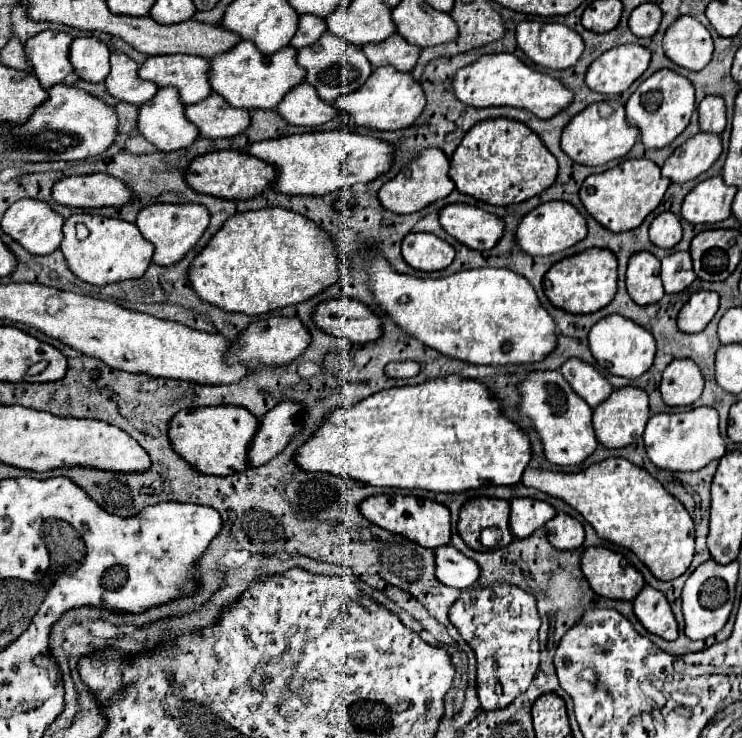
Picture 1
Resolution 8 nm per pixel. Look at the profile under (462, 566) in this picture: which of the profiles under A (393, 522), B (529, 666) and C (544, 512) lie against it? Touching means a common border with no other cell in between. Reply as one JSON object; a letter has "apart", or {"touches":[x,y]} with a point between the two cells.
{"A":{"touches":[442,545]},"B":{"touches":[468,587]},"C":"apart"}

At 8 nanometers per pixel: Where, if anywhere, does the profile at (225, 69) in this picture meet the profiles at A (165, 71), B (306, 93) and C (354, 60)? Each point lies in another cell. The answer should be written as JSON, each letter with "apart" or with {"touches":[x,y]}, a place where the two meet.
{"A":{"touches":[207,76]},"B":{"touches":[287,92]},"C":{"touches":[299,65]}}

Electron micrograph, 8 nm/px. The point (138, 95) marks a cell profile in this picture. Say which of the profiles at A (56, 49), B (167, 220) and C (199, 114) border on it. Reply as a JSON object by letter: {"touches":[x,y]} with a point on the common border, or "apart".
{"A":"apart","B":"apart","C":"apart"}

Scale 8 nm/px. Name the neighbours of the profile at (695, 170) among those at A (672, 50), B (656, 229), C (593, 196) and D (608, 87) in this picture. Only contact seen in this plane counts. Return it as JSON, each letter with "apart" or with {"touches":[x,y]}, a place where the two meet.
{"A":"apart","B":"apart","C":{"touches":[663,176]},"D":"apart"}

